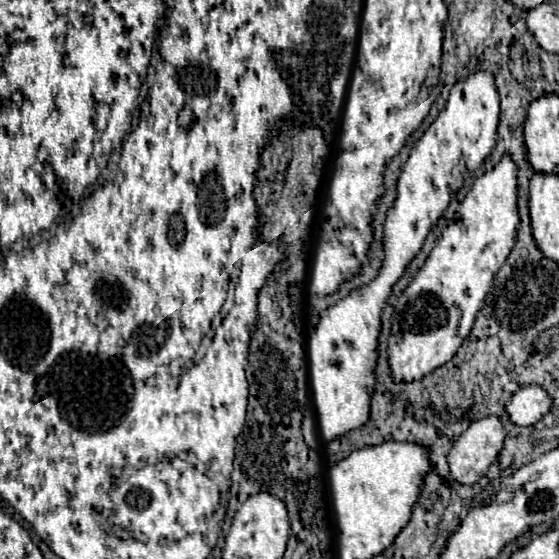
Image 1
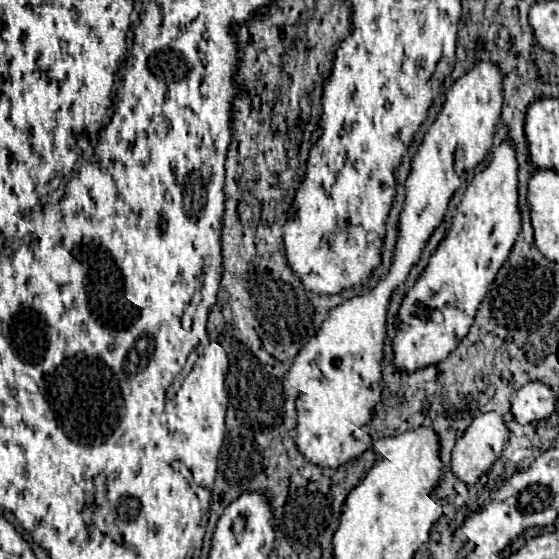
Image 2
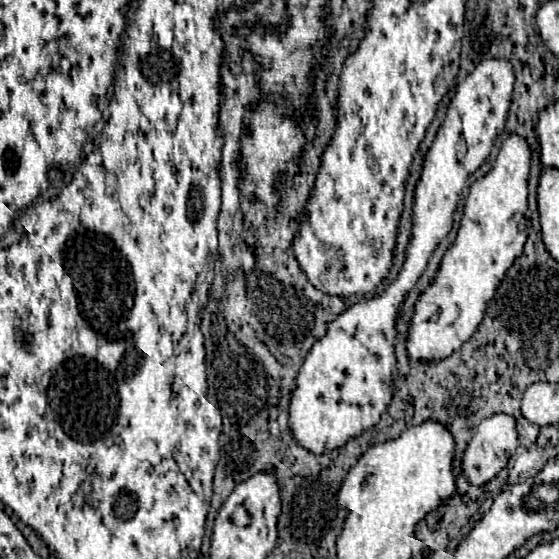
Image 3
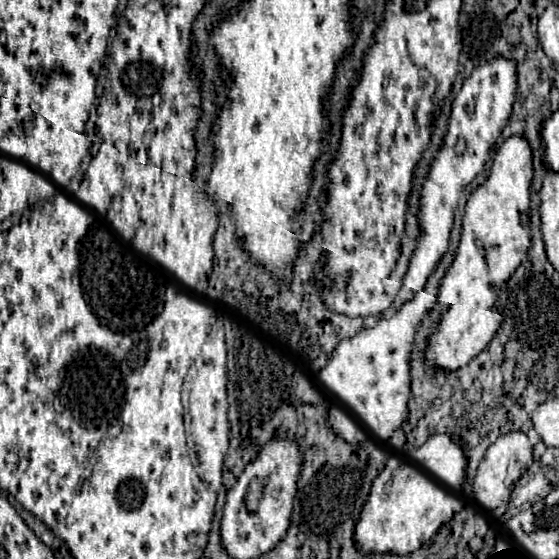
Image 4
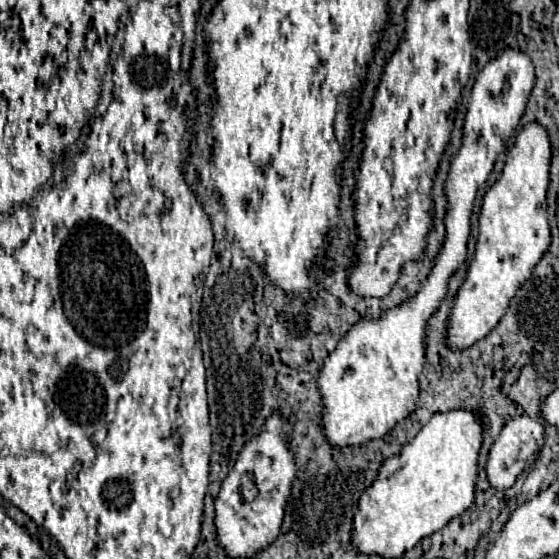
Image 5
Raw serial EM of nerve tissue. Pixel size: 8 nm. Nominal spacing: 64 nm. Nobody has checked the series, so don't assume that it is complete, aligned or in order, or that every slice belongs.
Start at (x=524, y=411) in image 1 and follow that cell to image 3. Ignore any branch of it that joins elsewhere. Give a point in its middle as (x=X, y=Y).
(x=543, y=404)

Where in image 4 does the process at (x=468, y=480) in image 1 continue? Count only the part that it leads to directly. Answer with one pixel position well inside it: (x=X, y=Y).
(x=492, y=485)

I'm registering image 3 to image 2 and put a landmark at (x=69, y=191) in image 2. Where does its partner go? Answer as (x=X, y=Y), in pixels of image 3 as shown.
(x=71, y=193)

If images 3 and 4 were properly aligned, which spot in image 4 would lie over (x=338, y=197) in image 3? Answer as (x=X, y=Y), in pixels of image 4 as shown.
(x=332, y=207)

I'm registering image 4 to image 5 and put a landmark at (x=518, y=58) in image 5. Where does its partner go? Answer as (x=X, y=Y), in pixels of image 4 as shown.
(x=507, y=59)

